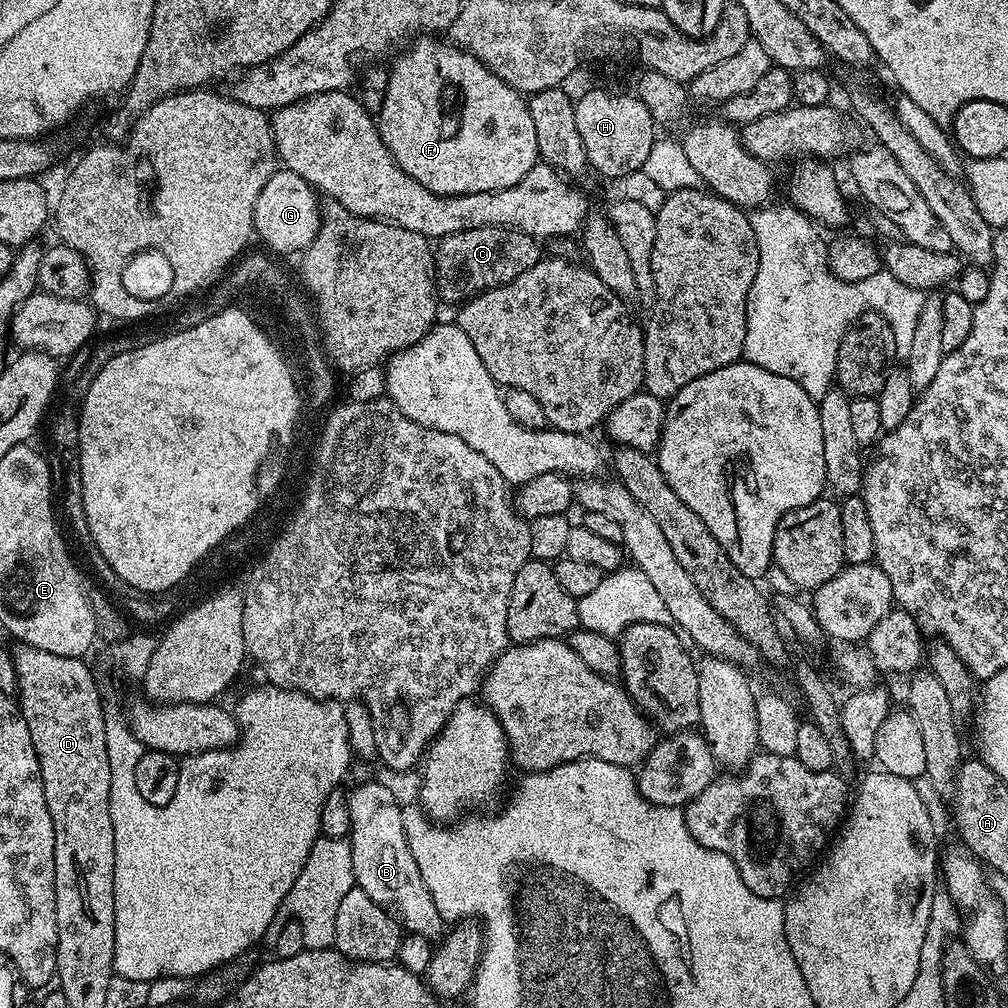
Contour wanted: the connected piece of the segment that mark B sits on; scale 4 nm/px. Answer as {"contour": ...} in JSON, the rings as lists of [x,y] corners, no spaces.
{"contour":[[[372,780],[369,784],[360,784],[351,793],[347,793],[349,822],[351,824],[350,841],[353,850],[353,878],[355,887],[361,888],[374,902],[393,913],[408,932],[422,934],[422,938],[436,942],[445,931],[446,922],[438,914],[438,906],[434,906],[434,898],[430,898],[430,890],[426,890],[426,882],[422,882],[422,870],[418,870],[418,862],[408,843],[406,816],[396,805],[396,796],[384,784]]]}

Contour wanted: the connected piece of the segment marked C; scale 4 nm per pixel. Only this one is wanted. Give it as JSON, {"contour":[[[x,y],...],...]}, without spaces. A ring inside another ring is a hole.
{"contour":[[[471,228],[441,236],[437,244],[440,245],[434,248],[434,284],[439,299],[448,304],[459,305],[481,292],[509,284],[542,259],[537,237],[513,228]]]}

